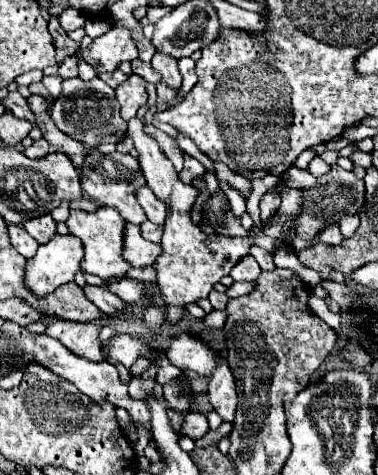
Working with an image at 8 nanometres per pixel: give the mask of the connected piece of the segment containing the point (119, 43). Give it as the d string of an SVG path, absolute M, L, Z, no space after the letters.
M112 27L106 35L92 41L88 49L82 51L82 59L96 69L96 73L116 71L122 61L138 57L138 49L124 27Z

